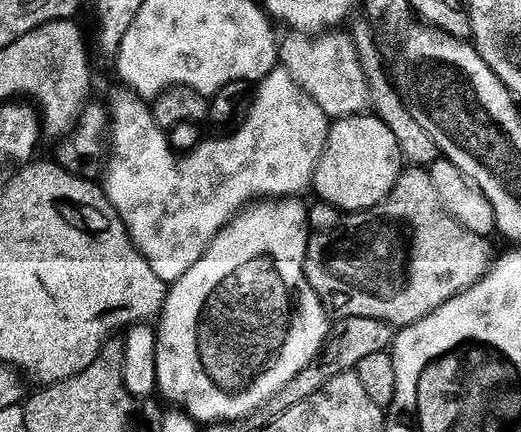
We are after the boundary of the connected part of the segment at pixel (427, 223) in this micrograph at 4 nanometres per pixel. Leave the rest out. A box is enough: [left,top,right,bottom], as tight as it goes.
[304,165,493,328]

